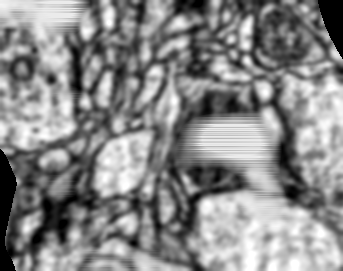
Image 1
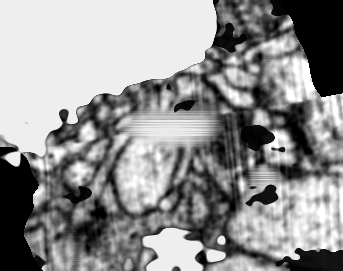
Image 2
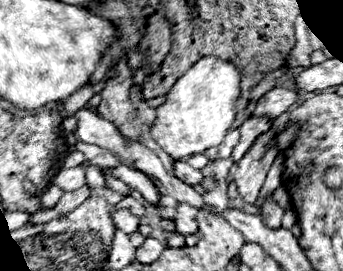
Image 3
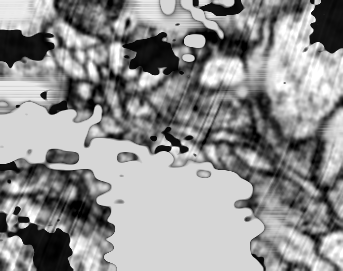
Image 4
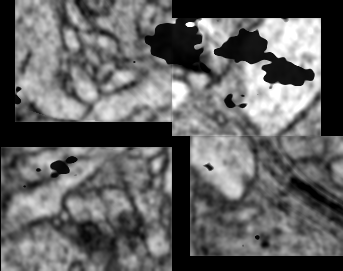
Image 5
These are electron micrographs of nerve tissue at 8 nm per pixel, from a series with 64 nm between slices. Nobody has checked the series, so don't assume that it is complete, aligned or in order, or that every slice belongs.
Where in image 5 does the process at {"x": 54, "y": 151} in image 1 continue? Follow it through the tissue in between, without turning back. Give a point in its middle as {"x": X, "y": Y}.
{"x": 158, "y": 241}

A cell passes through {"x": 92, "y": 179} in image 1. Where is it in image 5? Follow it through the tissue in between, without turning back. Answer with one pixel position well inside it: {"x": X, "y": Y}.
{"x": 222, "y": 150}

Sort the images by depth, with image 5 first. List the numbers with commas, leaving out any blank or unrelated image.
5, 3, 4, 2, 1

